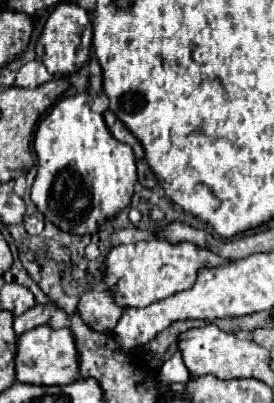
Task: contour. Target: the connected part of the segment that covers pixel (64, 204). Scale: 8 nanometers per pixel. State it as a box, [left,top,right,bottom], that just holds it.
[31,93,137,235]

